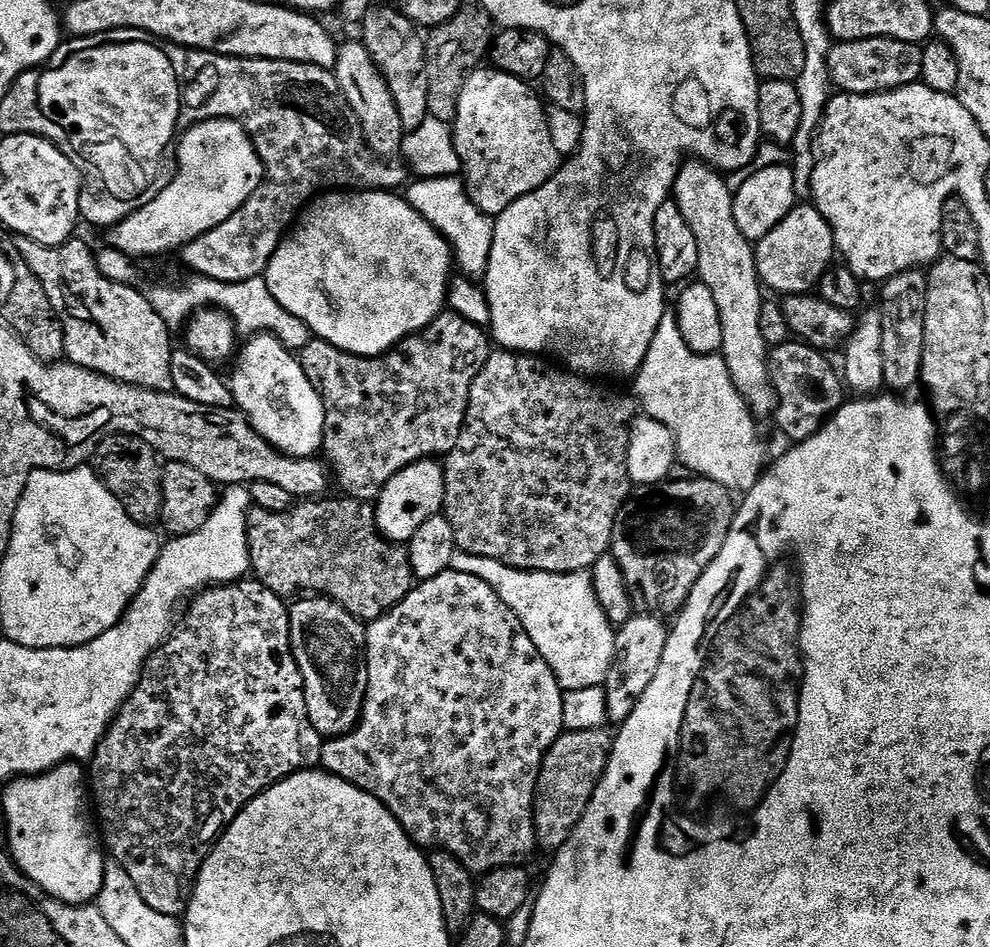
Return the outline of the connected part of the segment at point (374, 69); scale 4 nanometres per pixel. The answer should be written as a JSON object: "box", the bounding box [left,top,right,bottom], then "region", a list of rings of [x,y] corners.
{"box":[334,43,406,157],"region":[[[355,43],[339,45],[334,69],[336,81],[342,86],[342,94],[346,94],[354,114],[358,114],[370,150],[377,156],[395,157],[401,151],[406,135],[406,130],[402,126],[402,118],[398,116],[398,106],[394,102],[390,86],[382,78],[374,58],[366,50],[364,43]]]}

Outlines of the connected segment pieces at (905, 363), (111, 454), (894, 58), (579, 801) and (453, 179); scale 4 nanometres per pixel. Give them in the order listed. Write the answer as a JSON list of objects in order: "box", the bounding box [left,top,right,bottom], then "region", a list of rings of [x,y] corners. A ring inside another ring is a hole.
[{"box":[878,268,927,394],"region":[[[911,268],[902,274],[894,274],[889,280],[883,281],[880,292],[880,305],[878,311],[882,318],[882,374],[884,375],[884,388],[892,394],[908,394],[912,387],[920,384],[920,375],[922,374],[922,342],[926,342],[926,282],[927,275],[919,268]]]},{"box":[90,436,162,526],"region":[[[107,436],[93,452],[90,464],[134,522],[152,526],[159,521],[162,510],[162,460],[149,444],[137,436]]]},{"box":[828,38,924,96],"region":[[[862,38],[861,40],[841,40],[833,43],[832,49],[828,51],[828,69],[832,83],[841,93],[849,96],[872,96],[875,92],[893,92],[896,88],[905,88],[908,84],[915,84],[922,77],[922,54],[924,53],[923,47],[919,44],[911,44],[910,42],[902,42],[894,38]]]},{"box":[532,728,613,854],"region":[[[604,728],[573,732],[565,730],[556,739],[554,746],[550,746],[542,762],[536,787],[536,807],[532,809],[532,817],[536,827],[536,843],[541,849],[545,848],[548,854],[559,852],[560,847],[572,837],[573,830],[594,798],[594,790],[612,753],[613,737],[606,733]]]},{"box":[406,176,494,281],"region":[[[456,176],[434,177],[432,180],[413,179],[407,185],[406,199],[414,210],[418,210],[418,214],[422,214],[422,218],[426,218],[426,222],[430,222],[444,235],[448,245],[452,247],[455,267],[471,281],[483,281],[490,262],[494,220],[478,210],[478,206],[474,206],[464,190],[463,179]]]}]

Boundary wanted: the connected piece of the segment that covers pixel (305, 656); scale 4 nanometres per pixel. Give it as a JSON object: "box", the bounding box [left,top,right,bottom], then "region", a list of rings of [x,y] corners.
{"box":[288,594,368,738],"region":[[[315,594],[297,599],[291,605],[288,617],[292,653],[304,679],[306,710],[314,730],[318,730],[321,738],[352,732],[360,723],[368,689],[365,625],[327,596]]]}

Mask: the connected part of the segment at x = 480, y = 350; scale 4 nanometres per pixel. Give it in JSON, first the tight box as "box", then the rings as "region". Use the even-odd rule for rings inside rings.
{"box":[298,310,490,502],"region":[[[445,310],[434,318],[434,322],[430,322],[430,326],[426,326],[421,332],[415,332],[414,335],[408,336],[396,347],[390,349],[389,352],[385,352],[383,356],[355,356],[349,352],[343,352],[338,346],[319,338],[309,340],[304,348],[299,349],[298,359],[302,370],[306,374],[306,378],[310,378],[314,390],[318,390],[318,394],[324,403],[324,447],[322,456],[330,469],[331,475],[334,477],[335,487],[337,484],[344,491],[341,493],[345,497],[372,502],[384,489],[386,482],[390,482],[390,478],[394,478],[394,474],[398,474],[406,466],[410,466],[419,460],[447,457],[448,453],[454,450],[454,446],[462,434],[462,426],[464,425],[468,399],[470,398],[470,386],[488,360],[490,355],[488,344],[490,345],[490,336],[483,327],[460,317],[454,311]]]}

